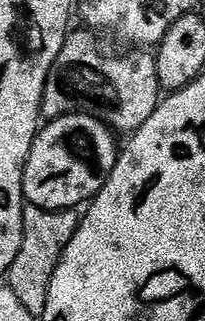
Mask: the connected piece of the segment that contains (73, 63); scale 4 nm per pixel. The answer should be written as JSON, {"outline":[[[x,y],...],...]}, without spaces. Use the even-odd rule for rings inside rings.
{"outline":[[[88,28],[80,29],[65,37],[59,56],[55,56],[55,64],[45,81],[42,115],[52,120],[64,114],[89,114],[118,135],[132,136],[151,120],[163,97],[156,57],[149,52],[125,52],[129,54],[122,58],[105,54],[97,43],[98,35]]]}

